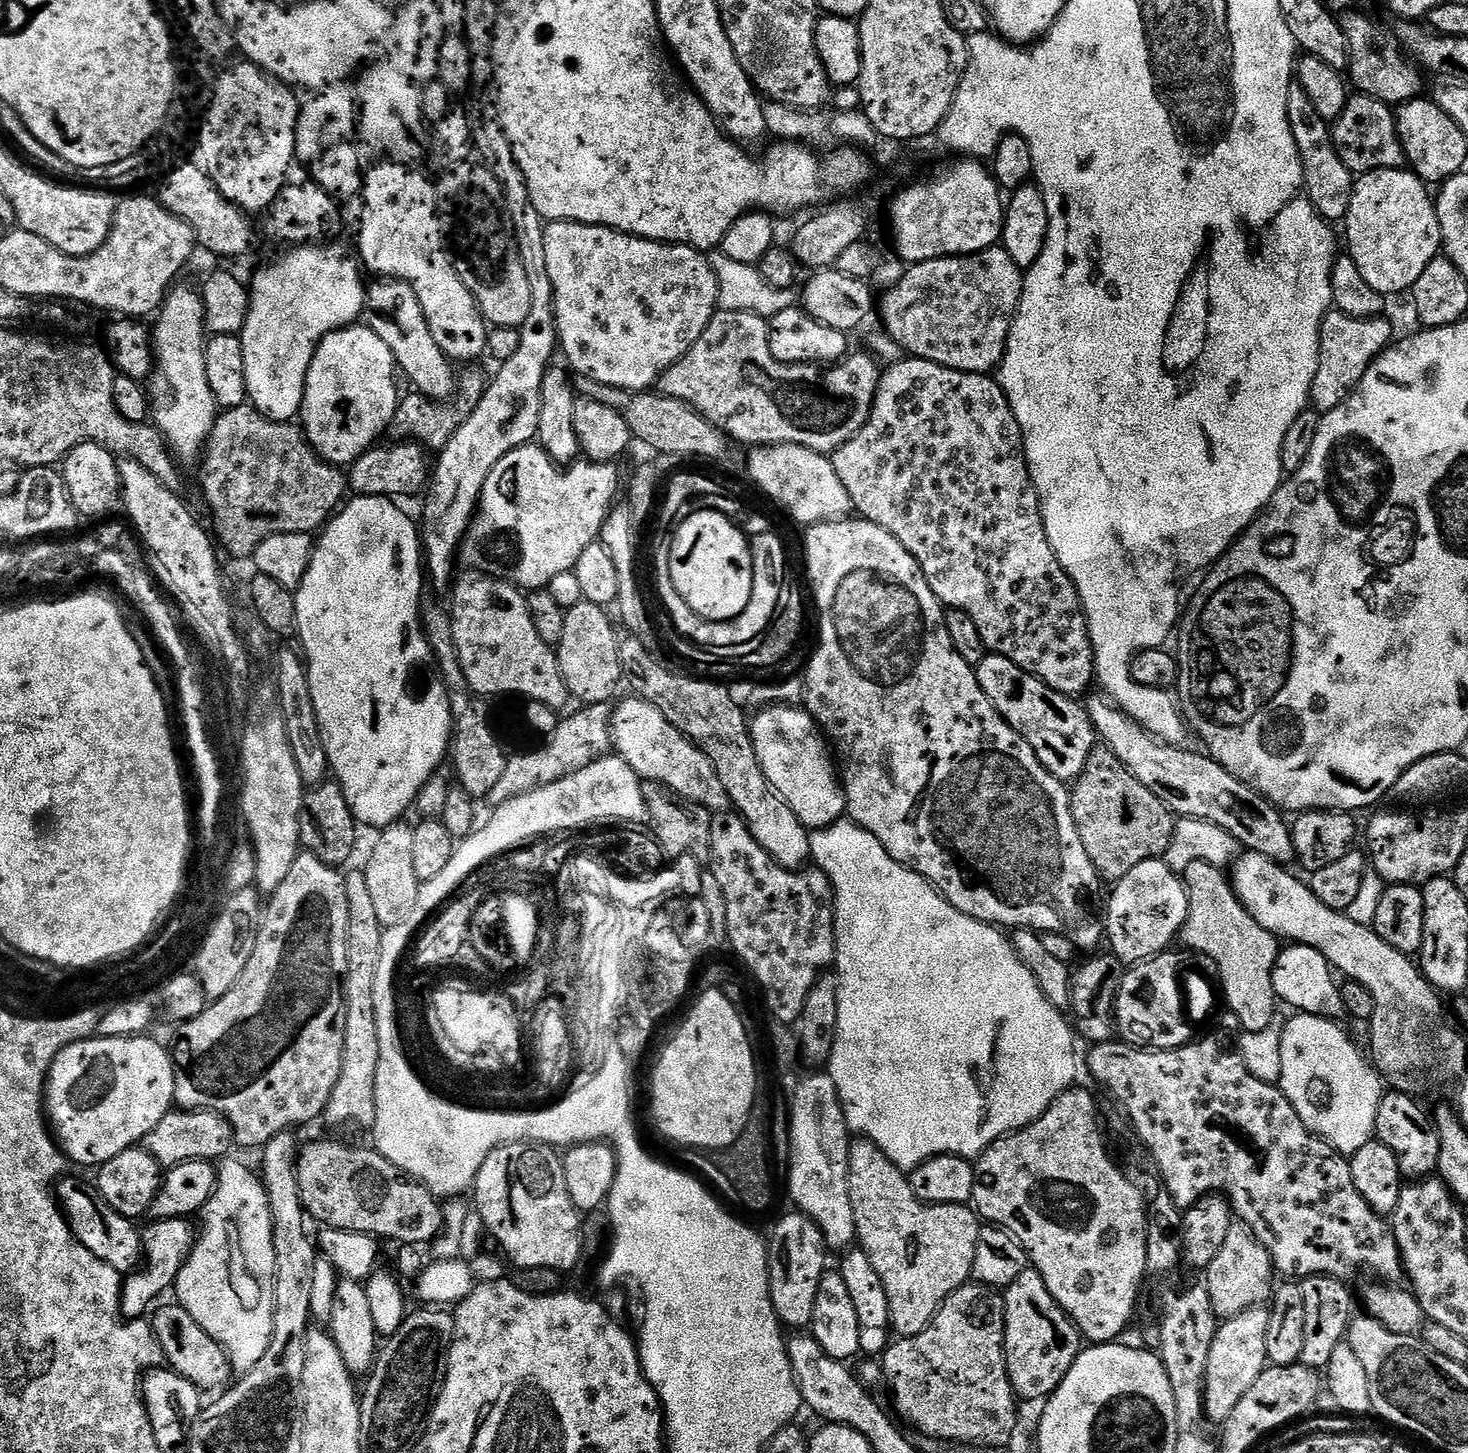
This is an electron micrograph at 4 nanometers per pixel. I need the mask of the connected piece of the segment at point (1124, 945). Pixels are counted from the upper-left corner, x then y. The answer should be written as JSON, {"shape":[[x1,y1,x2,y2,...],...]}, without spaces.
{"shape":[[1157,858,1138,862,1130,874,1126,874,1121,880,1115,881,1112,897,1108,900,1108,917,1103,917,1102,924,1106,929,1106,944,1112,947,1112,952,1117,956,1115,959,1121,965,1131,966,1141,964,1143,960,1150,960,1159,956,1161,952,1169,951,1180,935,1180,929,1184,927,1188,917,1188,890,1184,881,1177,873,1170,870,1170,866,1163,859]]}

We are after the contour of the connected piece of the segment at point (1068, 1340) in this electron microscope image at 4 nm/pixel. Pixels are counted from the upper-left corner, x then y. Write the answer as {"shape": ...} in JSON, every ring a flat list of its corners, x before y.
{"shape":[[1035,1270,1018,1274,1011,1286,1003,1289,1004,1297,1004,1358,1006,1370,1013,1392,1021,1401,1040,1400,1052,1395,1056,1387,1066,1378,1070,1366,1082,1351,1082,1337,1076,1325,1064,1311,1060,1303,1046,1290,1046,1282]]}

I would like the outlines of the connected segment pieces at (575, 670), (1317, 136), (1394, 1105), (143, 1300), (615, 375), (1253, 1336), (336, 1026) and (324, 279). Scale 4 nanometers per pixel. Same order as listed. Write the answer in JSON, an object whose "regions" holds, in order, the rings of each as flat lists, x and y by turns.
{"regions":[[[583,599,567,609,559,644,555,645,556,657,562,670,562,678,568,687,569,697,573,701,581,700,581,705,608,704,604,697,604,688,618,688,622,680,620,667,620,648,618,635,612,626,612,620,605,609]],[[1293,82,1288,87,1286,94,1286,110,1290,130,1294,134,1294,142,1298,146,1298,154,1304,171,1304,189,1308,191,1308,197,1316,212,1321,218,1329,222,1343,221,1350,210,1350,202,1354,191,1354,174,1338,158,1338,150,1334,150,1332,133,1329,121,1324,120,1314,110,1314,102,1306,98,1306,90,1298,82]],[[1388,1090,1380,1097,1378,1106,1378,1118,1376,1119,1375,1139,1398,1158,1398,1170,1401,1177,1415,1182,1431,1177,1437,1171,1438,1150,1440,1140,1436,1137,1435,1131,1428,1128,1424,1123,1429,1123,1430,1116,1420,1109,1421,1101,1414,1096,1408,1096,1405,1092]],[[187,1219,152,1220,149,1228,143,1229,142,1267,123,1281,120,1294,120,1313,125,1320,141,1319,157,1303,155,1300,167,1288,169,1291,175,1285,182,1266,187,1262,188,1255,192,1253,192,1246,196,1243,198,1235,197,1229,193,1225,191,1228,188,1224,191,1223]],[[557,220,549,223,544,230,544,238,546,240,546,270,550,270,550,282,554,286,554,304,556,306,556,339,558,341,559,351,564,352,564,356,567,367,571,369,573,373,579,374,583,378,594,378,594,382,602,382,606,386,618,386,619,388,625,388,631,392,642,392,651,389,653,385,659,381,660,375,666,371,670,366,674,366,674,362,678,362,685,356,690,350,690,346,695,340,700,337,704,332,704,327,709,324,712,317,715,316,717,311,717,276,714,274,712,268,708,264,707,257,700,252,699,249,694,249,684,244,671,245,665,241,659,240,644,240,641,236,632,236,629,232,617,232,615,228,601,228,599,224,574,224,570,220]],[[1264,1306,1250,1308,1237,1316,1227,1317,1217,1327,1216,1337,1206,1358,1204,1374,1204,1415,1216,1426,1222,1426,1234,1414,1234,1406,1242,1402,1242,1394,1258,1382,1268,1364,1266,1354,1266,1322,1268,1309]],[[301,851,294,866,290,866,290,874,282,881,282,886,271,893,269,902,262,912,258,942,254,946,254,954,250,954,250,962,246,962,246,970,242,970,242,978,220,1000,213,1000,205,1007,202,1014,193,1020,185,1020,179,1025,180,1037,176,1040,176,1048,171,1049,172,1062,176,1066,176,1098,175,1103,189,1112,217,1112,232,1127,232,1138,237,1145,244,1148,263,1149,265,1144,283,1132,299,1129,299,1124,308,1124,311,1120,319,1121,334,1090,334,1082,342,1068,342,1046,344,1045,344,982,346,974,346,926,348,925,348,899,344,876,333,865,319,860,314,853]],[[323,243,301,244,287,249,281,260,260,268,250,279,248,317,240,331,242,358,246,374,246,390,251,407,271,420,292,422,299,417,306,374,316,353,316,345,328,332,349,327,363,317,366,280,360,277,362,268,355,259,344,256,340,248,323,248]]]}

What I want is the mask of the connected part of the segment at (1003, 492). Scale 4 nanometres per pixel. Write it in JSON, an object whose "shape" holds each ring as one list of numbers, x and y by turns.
{"shape":[[900,359,904,360,890,365,889,368,885,367,881,371,880,381,876,386,876,400,872,404,872,412,862,426,862,430,858,430,854,438,850,438,842,447,831,453,830,459,838,474,838,482,842,482,842,486,846,488,846,494,850,494,853,509,863,519,882,526,882,530,894,534,894,538,898,538,898,542,902,542,902,546,910,550,930,590,934,590,934,594,940,599,945,609,957,608,970,614,974,626,978,626,978,634,982,634,985,649,991,655,1010,658,1014,666,1026,670,1031,676,1037,676,1043,684,1050,686,1058,694,1073,698,1080,698,1080,695,1083,697,1089,691,1087,688,1093,687,1096,674,1096,654,1092,650,1092,639,1088,633,1088,619,1084,616,1084,606,1080,603,1080,595,1076,593,1076,587,1073,586,1070,577,1065,574,1064,567,1058,562,1046,538,1044,519,1040,513,1040,499,1032,484,1032,475,1024,457,1024,439,1006,394,991,375,983,372,950,370,946,366,938,366,929,360]]}

